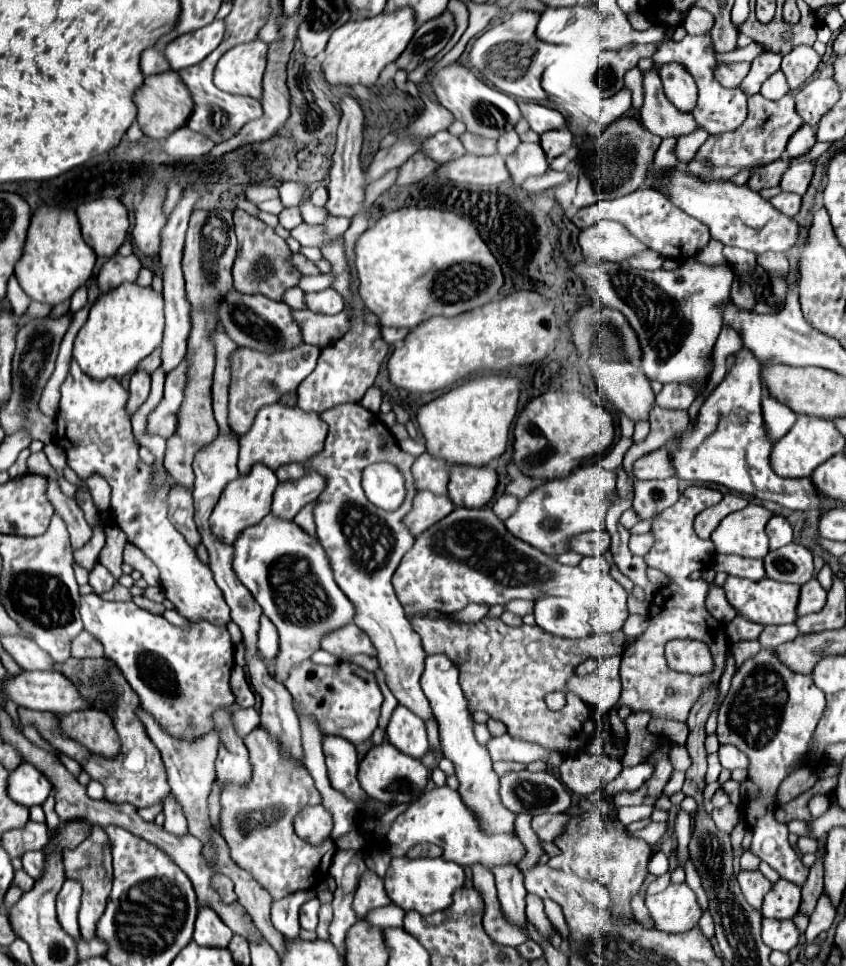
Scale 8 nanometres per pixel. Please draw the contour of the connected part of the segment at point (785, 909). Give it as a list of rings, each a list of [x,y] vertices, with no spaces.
[[[779,879],[763,899],[763,917],[771,919],[791,919],[801,905],[801,887],[791,881]]]

